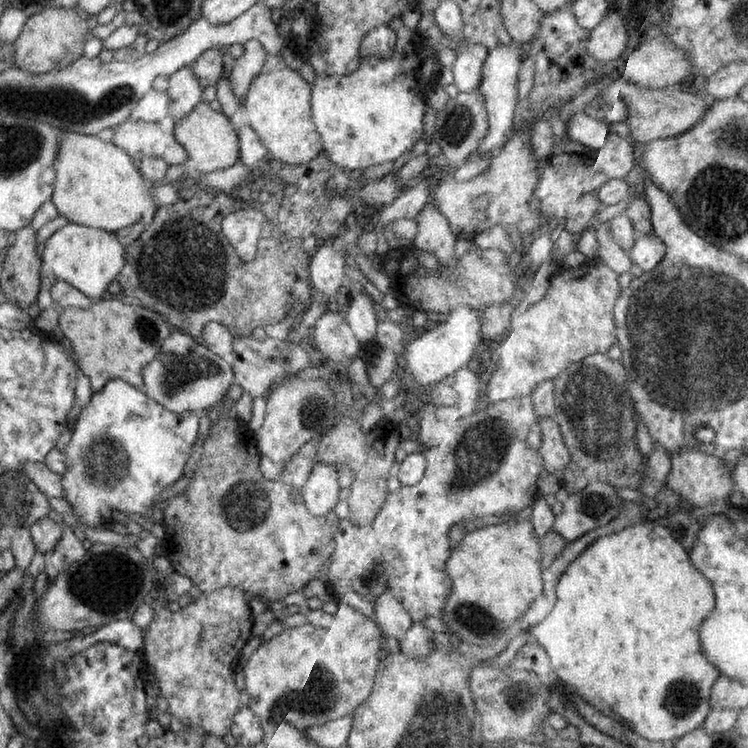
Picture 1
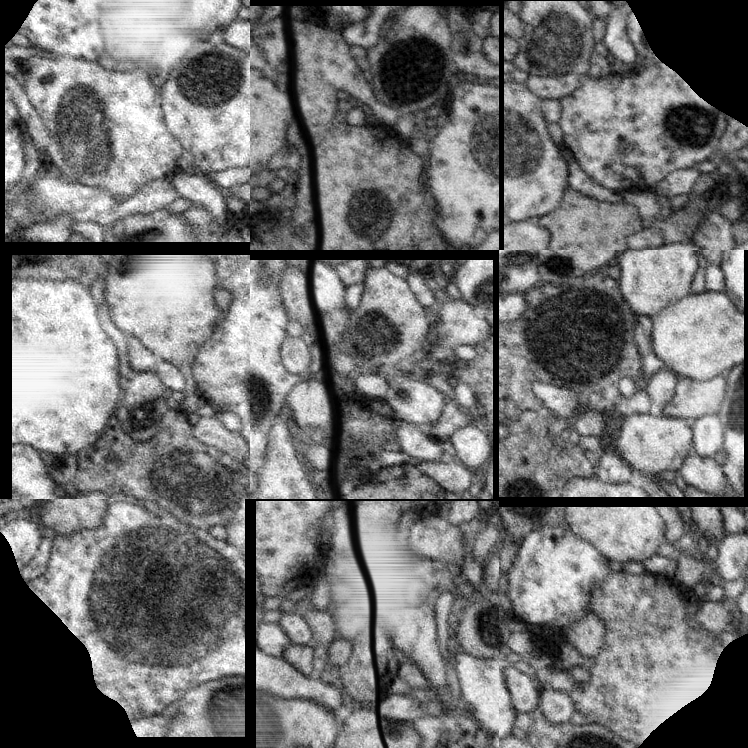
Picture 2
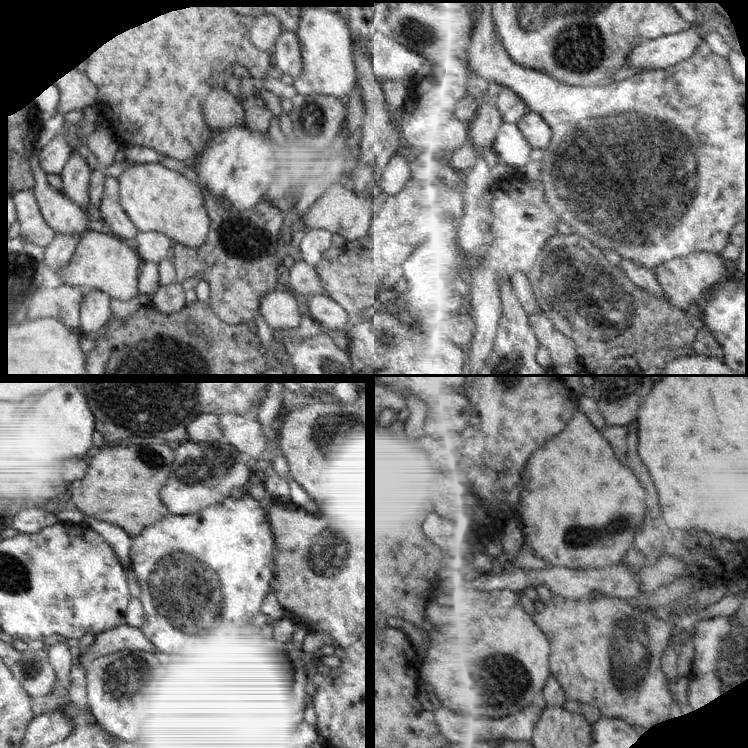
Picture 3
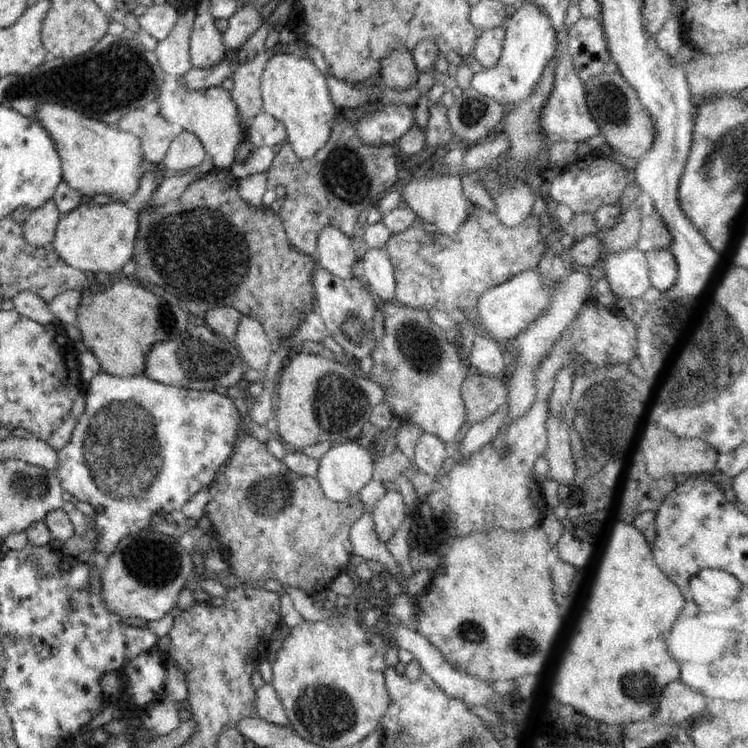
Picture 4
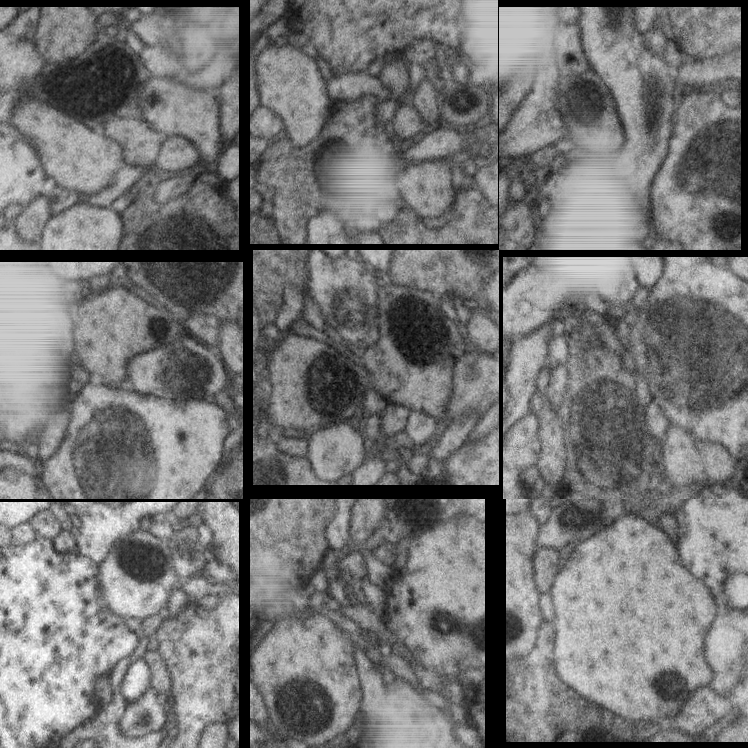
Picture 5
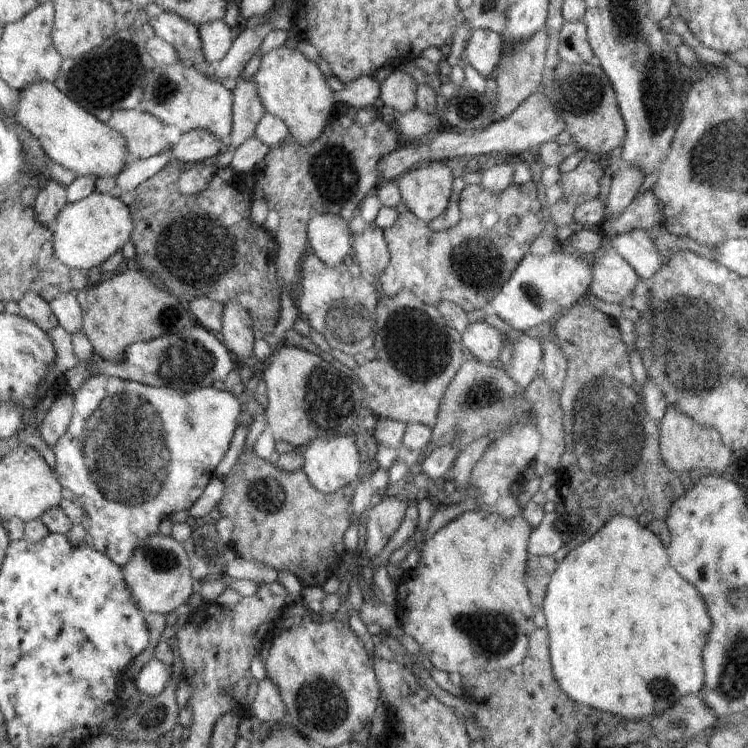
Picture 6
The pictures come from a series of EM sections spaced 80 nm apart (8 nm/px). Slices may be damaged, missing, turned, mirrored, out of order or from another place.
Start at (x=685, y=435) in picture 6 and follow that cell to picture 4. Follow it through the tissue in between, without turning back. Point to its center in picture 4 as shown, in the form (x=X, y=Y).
(x=667, y=456)

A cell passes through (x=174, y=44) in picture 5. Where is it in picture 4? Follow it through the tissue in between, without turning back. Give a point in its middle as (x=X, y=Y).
(x=160, y=20)

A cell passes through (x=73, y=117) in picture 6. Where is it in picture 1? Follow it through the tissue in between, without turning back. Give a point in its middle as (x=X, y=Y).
(x=99, y=185)

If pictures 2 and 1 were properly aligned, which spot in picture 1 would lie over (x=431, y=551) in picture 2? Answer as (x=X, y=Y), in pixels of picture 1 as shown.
(x=444, y=220)

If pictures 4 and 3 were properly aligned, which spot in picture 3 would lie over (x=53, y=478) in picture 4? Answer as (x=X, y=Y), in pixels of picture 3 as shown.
(x=147, y=652)

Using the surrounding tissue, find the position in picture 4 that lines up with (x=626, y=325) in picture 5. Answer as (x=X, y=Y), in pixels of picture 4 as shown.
(x=641, y=326)

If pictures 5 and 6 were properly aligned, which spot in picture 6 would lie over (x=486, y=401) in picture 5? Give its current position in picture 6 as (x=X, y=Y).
(x=482, y=415)

